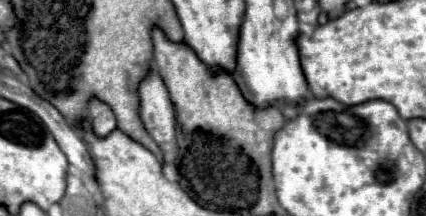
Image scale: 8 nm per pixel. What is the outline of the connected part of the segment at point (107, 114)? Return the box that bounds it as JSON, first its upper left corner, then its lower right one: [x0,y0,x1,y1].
[87,98,117,136]

